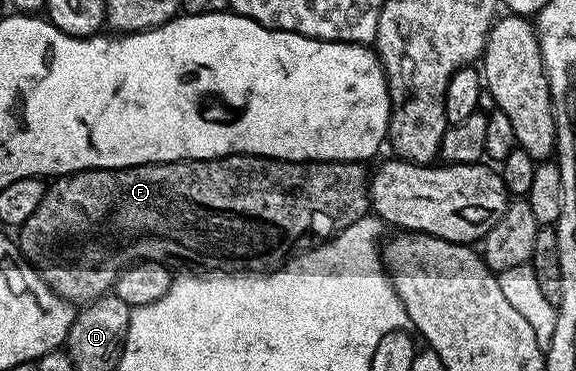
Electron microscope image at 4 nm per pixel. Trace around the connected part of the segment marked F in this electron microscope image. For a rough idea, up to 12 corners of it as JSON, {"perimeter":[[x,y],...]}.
{"perimeter":[[366,165],[54,179],[19,229],[74,306],[143,260],[264,274],[370,211]]}

